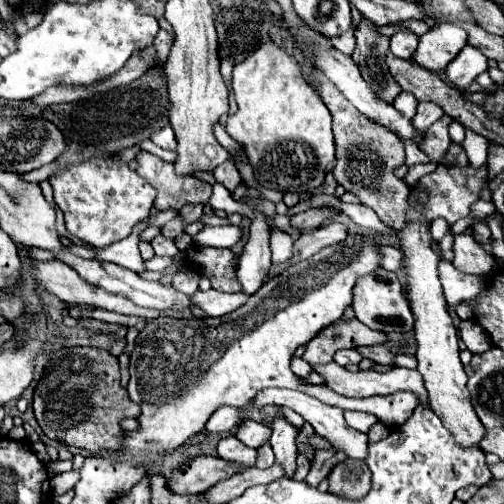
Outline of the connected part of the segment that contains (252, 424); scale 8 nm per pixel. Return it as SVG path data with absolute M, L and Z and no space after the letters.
M245 419L245 421L239 425L237 439L241 439L245 445L249 445L249 447L253 447L253 449L259 449L265 441L271 439L271 429L269 429L265 423L257 423L257 421Z

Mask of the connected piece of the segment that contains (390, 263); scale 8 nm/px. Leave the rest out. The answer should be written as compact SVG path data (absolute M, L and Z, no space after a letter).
M381 247L381 253L383 253L383 259L381 259L381 267L387 269L387 271L393 271L397 273L401 269L401 249L397 247Z

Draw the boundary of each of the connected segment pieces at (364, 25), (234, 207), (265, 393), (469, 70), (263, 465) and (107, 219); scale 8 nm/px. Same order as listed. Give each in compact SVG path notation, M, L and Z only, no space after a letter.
M361 17L357 29L355 29L355 39L357 47L353 51L353 61L361 69L361 75L373 89L377 89L377 95L383 101L393 103L393 99L401 93L399 85L393 81L389 67L385 63L387 51L389 51L389 37L381 35L375 31L375 23L369 21L367 17Z
M219 181L213 183L213 195L211 195L209 203L211 203L213 209L223 209L225 213L241 213L243 207L247 207L247 205L243 205L243 203L237 203L237 201L231 197L231 193L229 193L227 189L223 189L223 185L221 185Z
M263 389L255 399L253 399L255 407L265 407L265 405L287 405L291 407L293 411L297 411L305 421L309 421L313 425L313 429L325 437L333 447L341 449L343 453L349 453L351 459L365 459L367 457L367 433L361 433L361 431L355 431L351 429L347 423L345 423L345 417L343 417L343 409L337 409L337 407L331 407L331 405L325 405L321 403L319 399L311 397L311 395L305 395L301 391L293 391L293 389Z
M467 45L461 49L461 53L445 67L447 79L457 85L459 89L467 87L471 81L475 81L475 77L483 71L487 71L489 67L489 59L473 45Z
M263 445L263 447L259 449L257 467L259 467L259 469L267 469L267 467L271 467L273 463L275 463L275 457L273 457L273 449L271 449L271 445Z
M101 155L89 161L73 163L51 179L53 199L65 215L67 231L93 247L109 247L125 237L149 215L157 189L117 155Z

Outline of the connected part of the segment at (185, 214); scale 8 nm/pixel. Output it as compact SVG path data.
M187 203L187 205L183 205L181 207L181 217L183 217L183 223L185 225L189 225L189 223L193 223L193 221L197 221L201 215L203 215L203 205L201 203L197 203L197 205L193 205L193 203Z

